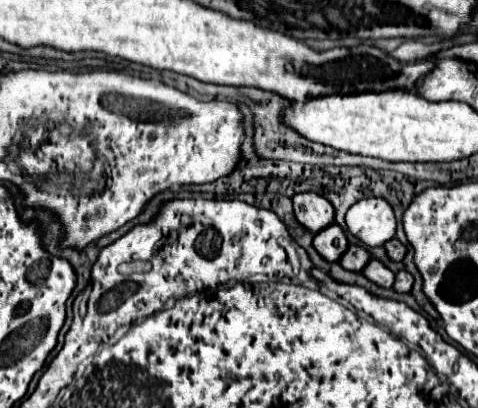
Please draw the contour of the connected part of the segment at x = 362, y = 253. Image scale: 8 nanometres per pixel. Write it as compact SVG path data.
M350 244L348 250L342 254L342 258L338 260L338 264L340 264L342 268L346 268L346 270L360 272L360 270L366 266L368 260L370 260L370 254L368 254L366 248L356 246L356 244Z

